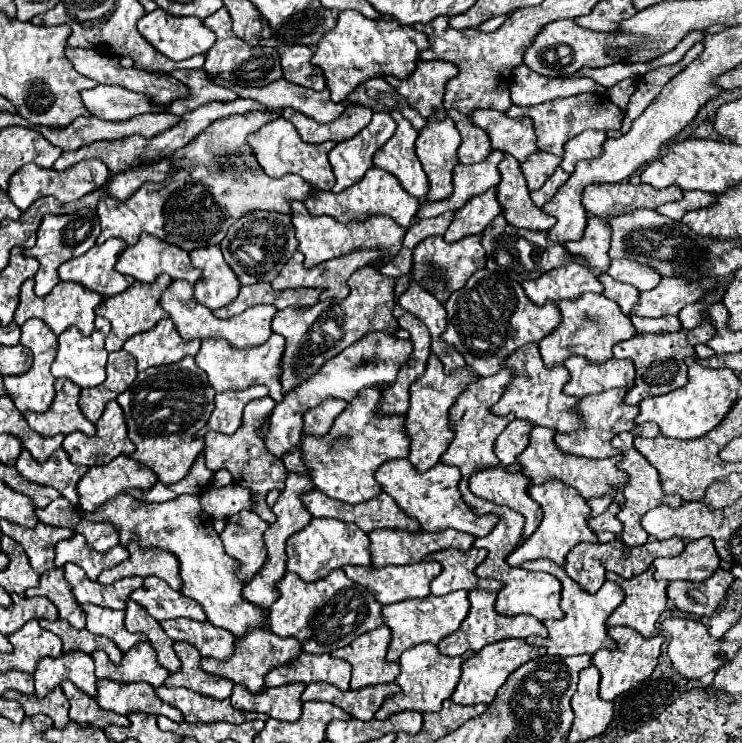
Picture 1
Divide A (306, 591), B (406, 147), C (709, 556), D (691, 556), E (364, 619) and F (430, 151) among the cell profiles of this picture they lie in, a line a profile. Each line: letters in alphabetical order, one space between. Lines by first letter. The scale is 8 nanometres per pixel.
A E
B
C D
F

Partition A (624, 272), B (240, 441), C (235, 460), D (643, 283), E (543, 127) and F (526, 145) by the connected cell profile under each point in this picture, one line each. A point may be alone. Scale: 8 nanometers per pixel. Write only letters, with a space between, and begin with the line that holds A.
A D
B C
E
F

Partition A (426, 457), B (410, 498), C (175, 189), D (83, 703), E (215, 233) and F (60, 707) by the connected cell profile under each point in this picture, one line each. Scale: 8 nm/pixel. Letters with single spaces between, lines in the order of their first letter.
A
B
C E
D
F

